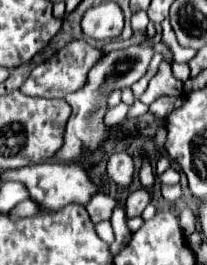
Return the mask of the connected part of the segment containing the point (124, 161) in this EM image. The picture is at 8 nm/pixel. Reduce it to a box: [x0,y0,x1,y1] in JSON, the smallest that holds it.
[107,152,133,186]

